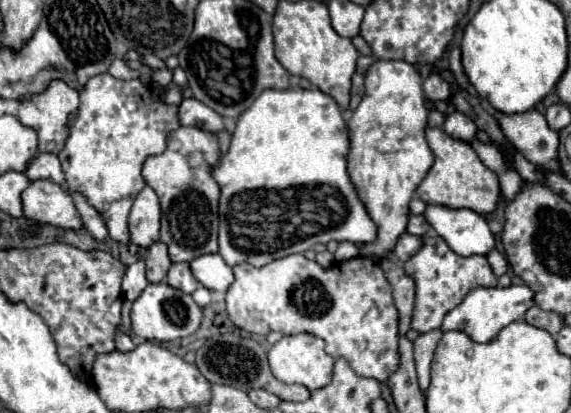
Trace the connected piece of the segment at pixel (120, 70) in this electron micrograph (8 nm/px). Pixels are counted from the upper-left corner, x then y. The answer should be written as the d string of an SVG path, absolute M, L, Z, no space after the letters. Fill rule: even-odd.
M115 59L115 61L111 63L111 67L109 67L109 73L111 73L113 77L117 77L117 79L123 79L123 81L139 78L139 71L131 69L123 59Z

